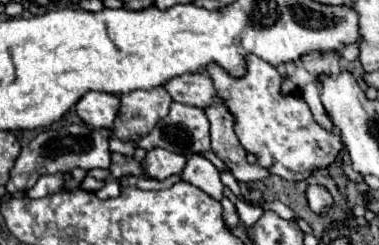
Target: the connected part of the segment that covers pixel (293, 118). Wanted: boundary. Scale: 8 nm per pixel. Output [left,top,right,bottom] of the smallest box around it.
[206,56,342,182]

